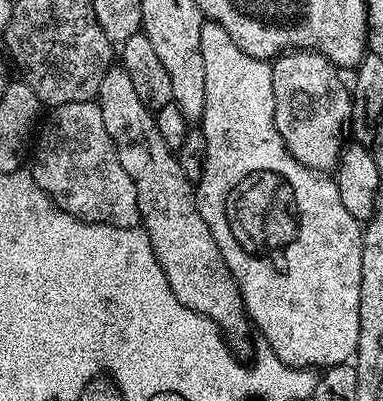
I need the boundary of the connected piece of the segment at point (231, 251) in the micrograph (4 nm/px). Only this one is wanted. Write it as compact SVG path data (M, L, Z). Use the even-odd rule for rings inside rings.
M205 21L202 28L202 64L206 67L206 104L202 119L202 129L206 139L206 156L204 171L194 190L196 206L200 210L202 220L206 220L206 224L210 228L210 236L214 236L214 240L222 252L222 260L226 260L226 264L238 284L251 325L255 329L256 326L260 329L260 334L264 337L261 339L287 366L327 368L345 365L355 355L358 348L360 320L356 317L356 313L360 307L360 285L362 284L362 244L364 243L362 224L357 218L350 216L350 212L346 212L346 204L342 204L338 188L331 177L298 164L298 160L294 160L294 156L290 156L290 152L274 124L272 62L242 52L242 48L238 48L238 44L234 44L234 39L226 33L226 28L222 28L222 24Z

